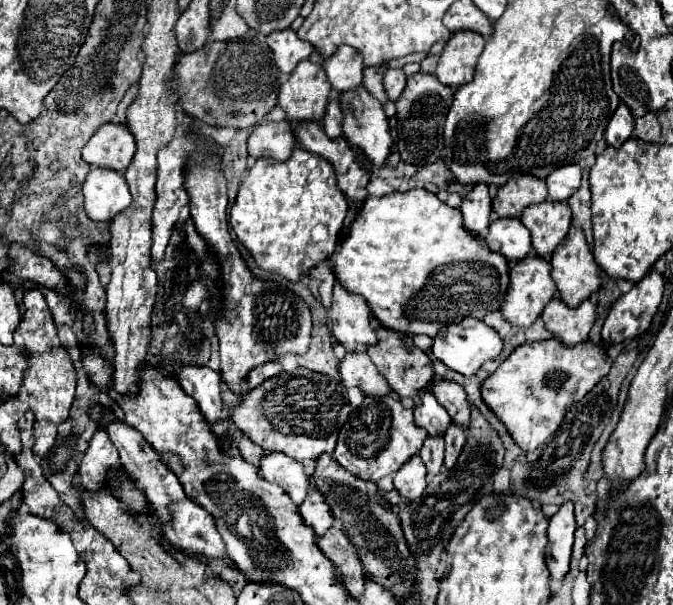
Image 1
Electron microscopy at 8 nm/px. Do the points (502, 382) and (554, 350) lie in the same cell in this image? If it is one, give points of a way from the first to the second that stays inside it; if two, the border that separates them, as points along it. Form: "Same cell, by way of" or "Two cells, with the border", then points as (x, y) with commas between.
Same cell, by way of (527, 367)

